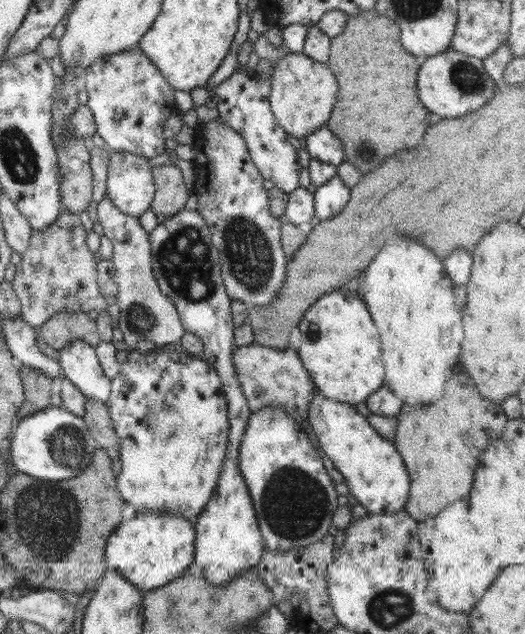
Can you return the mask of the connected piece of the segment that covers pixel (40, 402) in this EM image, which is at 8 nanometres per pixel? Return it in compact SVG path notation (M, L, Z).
M25 365L21 366L18 371L24 386L25 397L21 410L17 412L17 418L20 421L34 412L50 406L52 378L40 370Z

